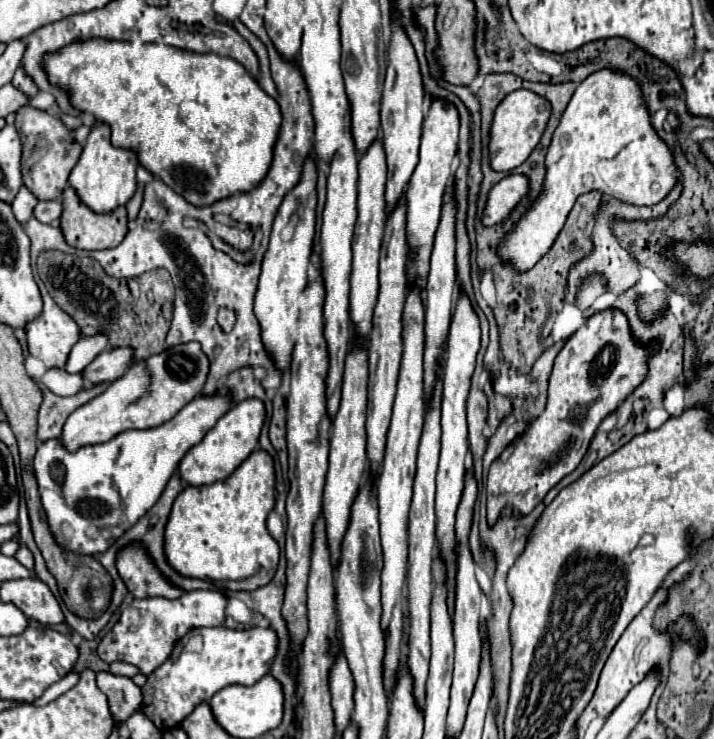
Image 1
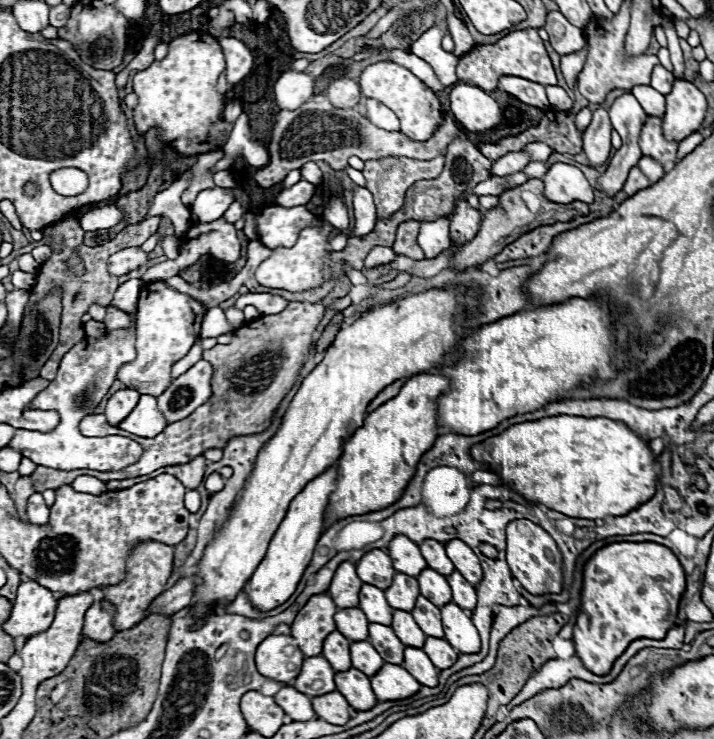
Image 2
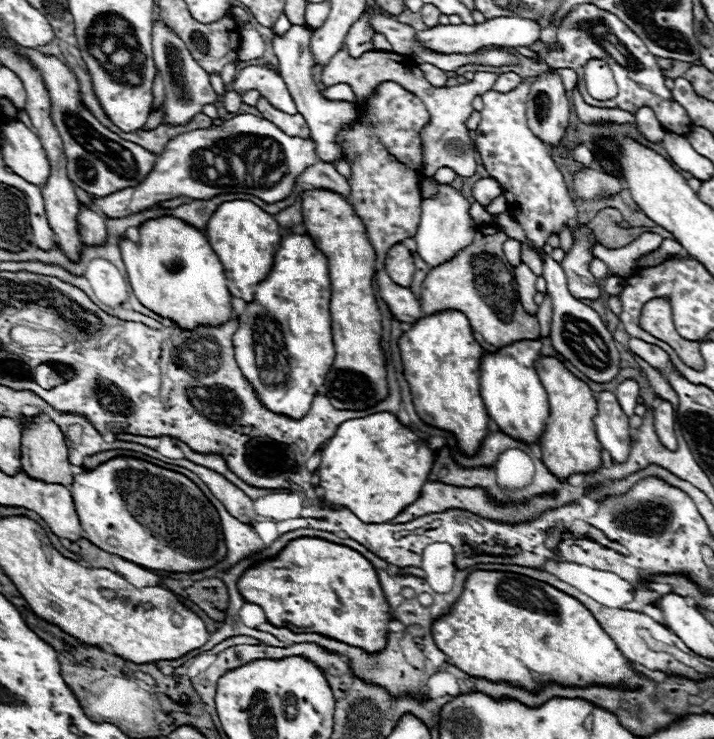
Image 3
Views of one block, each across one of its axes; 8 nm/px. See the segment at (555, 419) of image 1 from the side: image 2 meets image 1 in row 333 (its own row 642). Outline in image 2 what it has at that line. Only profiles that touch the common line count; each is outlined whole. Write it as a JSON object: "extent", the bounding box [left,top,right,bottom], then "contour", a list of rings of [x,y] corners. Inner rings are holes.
{"extent":[572,542,684,674],"contour":[[[616,542],[600,548],[584,566],[582,606],[572,636],[576,654],[580,656],[584,666],[594,674],[606,674],[612,668],[612,662],[628,648],[630,642],[638,638],[662,640],[676,622],[678,604],[684,590],[684,568],[670,548],[656,542]]]}

